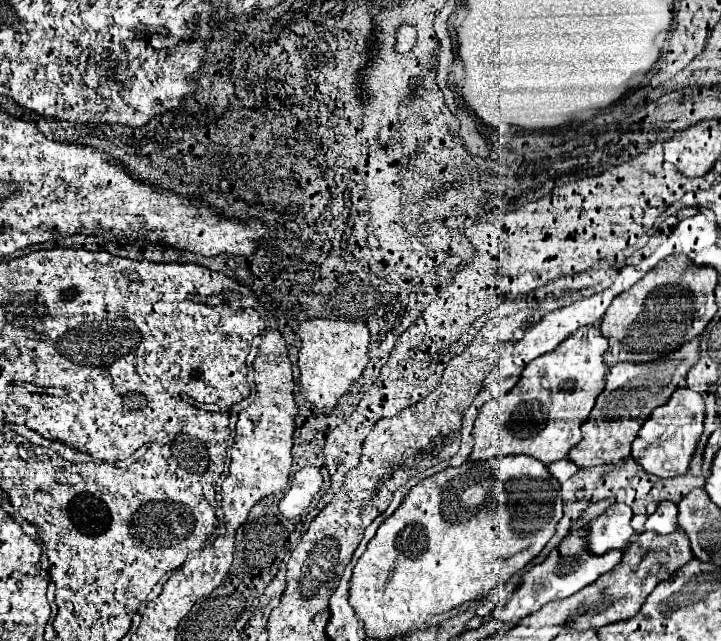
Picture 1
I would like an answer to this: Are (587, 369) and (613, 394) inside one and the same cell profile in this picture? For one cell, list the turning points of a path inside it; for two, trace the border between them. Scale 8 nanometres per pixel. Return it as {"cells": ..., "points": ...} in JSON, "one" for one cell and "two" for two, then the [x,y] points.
{"cells":"two","points":[[567,458],[570,450],[577,446],[582,439],[582,424],[588,421],[597,397],[604,391],[605,377],[609,367]]}

